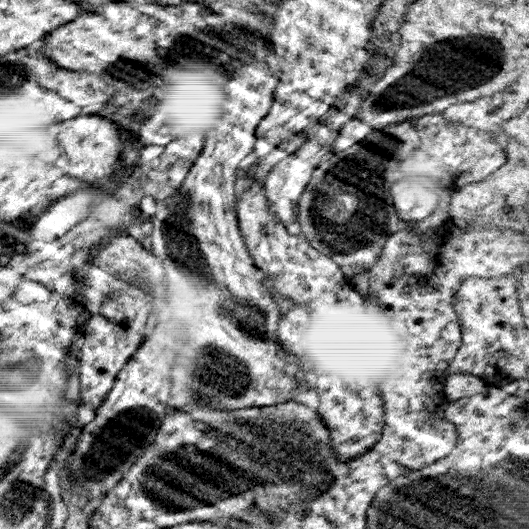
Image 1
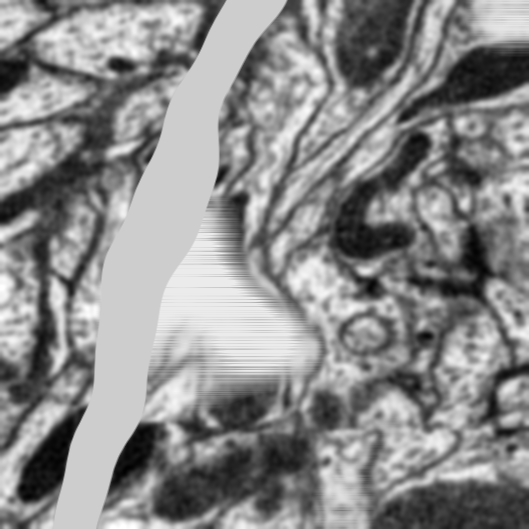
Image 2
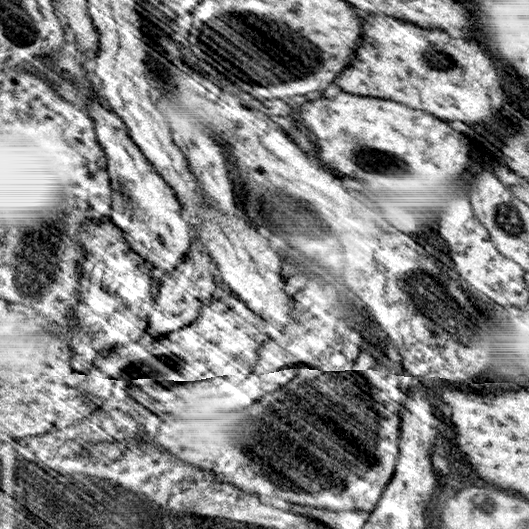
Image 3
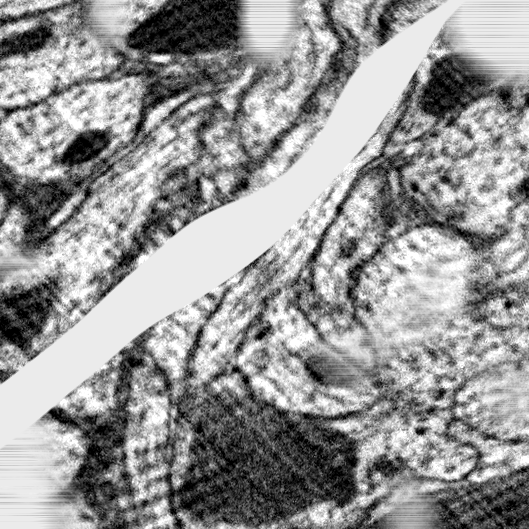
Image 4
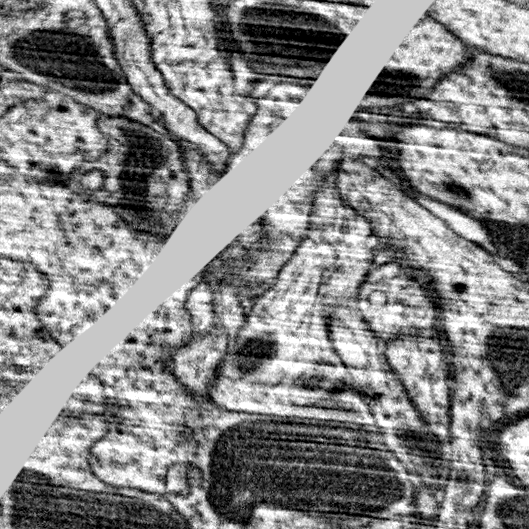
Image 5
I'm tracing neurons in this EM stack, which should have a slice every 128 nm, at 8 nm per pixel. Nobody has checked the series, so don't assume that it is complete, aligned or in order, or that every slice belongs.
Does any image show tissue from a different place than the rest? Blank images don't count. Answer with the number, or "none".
none

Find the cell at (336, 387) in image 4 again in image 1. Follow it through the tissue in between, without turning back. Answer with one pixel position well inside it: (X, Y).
(229, 360)

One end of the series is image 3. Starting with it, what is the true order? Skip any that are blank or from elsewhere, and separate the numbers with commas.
3, 4, 5, 1, 2

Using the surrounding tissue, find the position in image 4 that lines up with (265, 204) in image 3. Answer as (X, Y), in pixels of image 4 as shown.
(211, 174)

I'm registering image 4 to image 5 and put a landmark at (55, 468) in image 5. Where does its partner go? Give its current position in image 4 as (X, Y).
(505, 463)

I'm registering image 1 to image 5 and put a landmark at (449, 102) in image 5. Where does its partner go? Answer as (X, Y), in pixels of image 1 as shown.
(95, 87)

